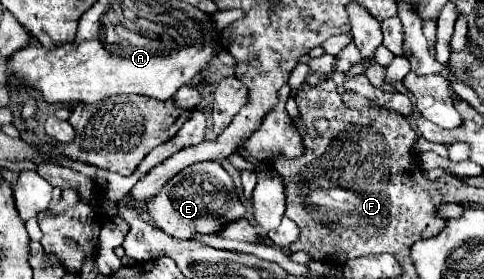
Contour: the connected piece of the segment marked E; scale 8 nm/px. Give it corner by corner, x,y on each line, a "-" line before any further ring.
198,162
178,172
160,190
160,194
148,202
148,210
160,230
174,238
190,238
192,232
218,234
224,224
244,218
246,214
244,206
238,200
232,178
220,166
220,162

